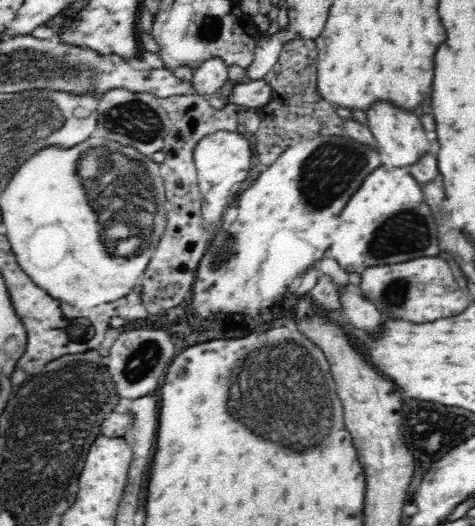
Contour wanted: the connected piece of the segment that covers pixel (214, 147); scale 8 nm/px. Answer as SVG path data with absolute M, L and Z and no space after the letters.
M222 130L214 132L205 136L196 145L195 161L202 199L200 227L210 235L210 238L213 238L220 231L224 208L226 208L228 200L231 199L232 190L235 191L248 178L248 172L252 168L250 162L252 152L254 152L254 149L252 149L250 140L238 131Z

